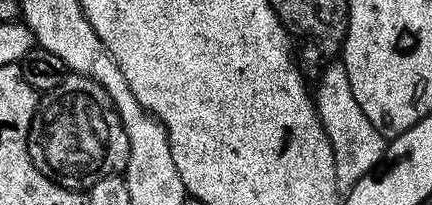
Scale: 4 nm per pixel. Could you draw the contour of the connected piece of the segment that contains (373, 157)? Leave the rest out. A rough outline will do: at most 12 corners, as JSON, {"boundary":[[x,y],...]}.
{"boundary":[[341,68],[323,72],[318,118],[343,187],[375,169],[388,140]]}

